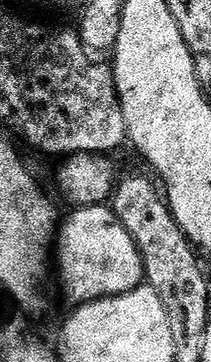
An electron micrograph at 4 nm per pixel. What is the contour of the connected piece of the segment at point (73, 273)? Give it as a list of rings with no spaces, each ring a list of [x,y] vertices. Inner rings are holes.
[[[85,204],[71,211],[65,220],[63,217],[54,241],[54,268],[57,273],[60,271],[60,288],[72,306],[107,296],[121,296],[145,283],[138,246],[111,207]]]

